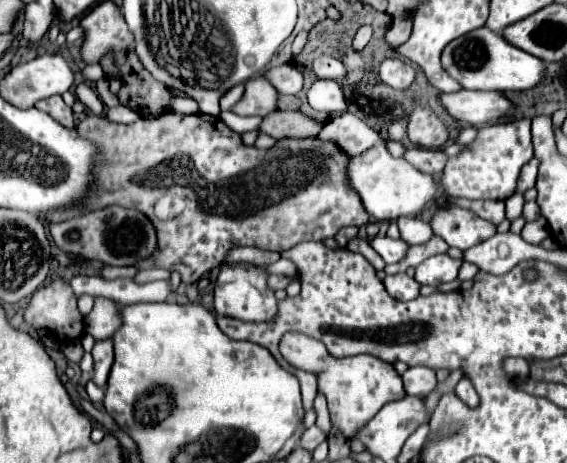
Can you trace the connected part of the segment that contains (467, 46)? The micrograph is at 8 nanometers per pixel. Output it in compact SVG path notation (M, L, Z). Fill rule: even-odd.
M479 27L479 31L471 31L465 37L451 41L443 55L441 63L445 71L461 83L463 89L481 89L481 91L525 91L533 89L545 75L545 63L509 41L503 35L489 31L487 27Z

